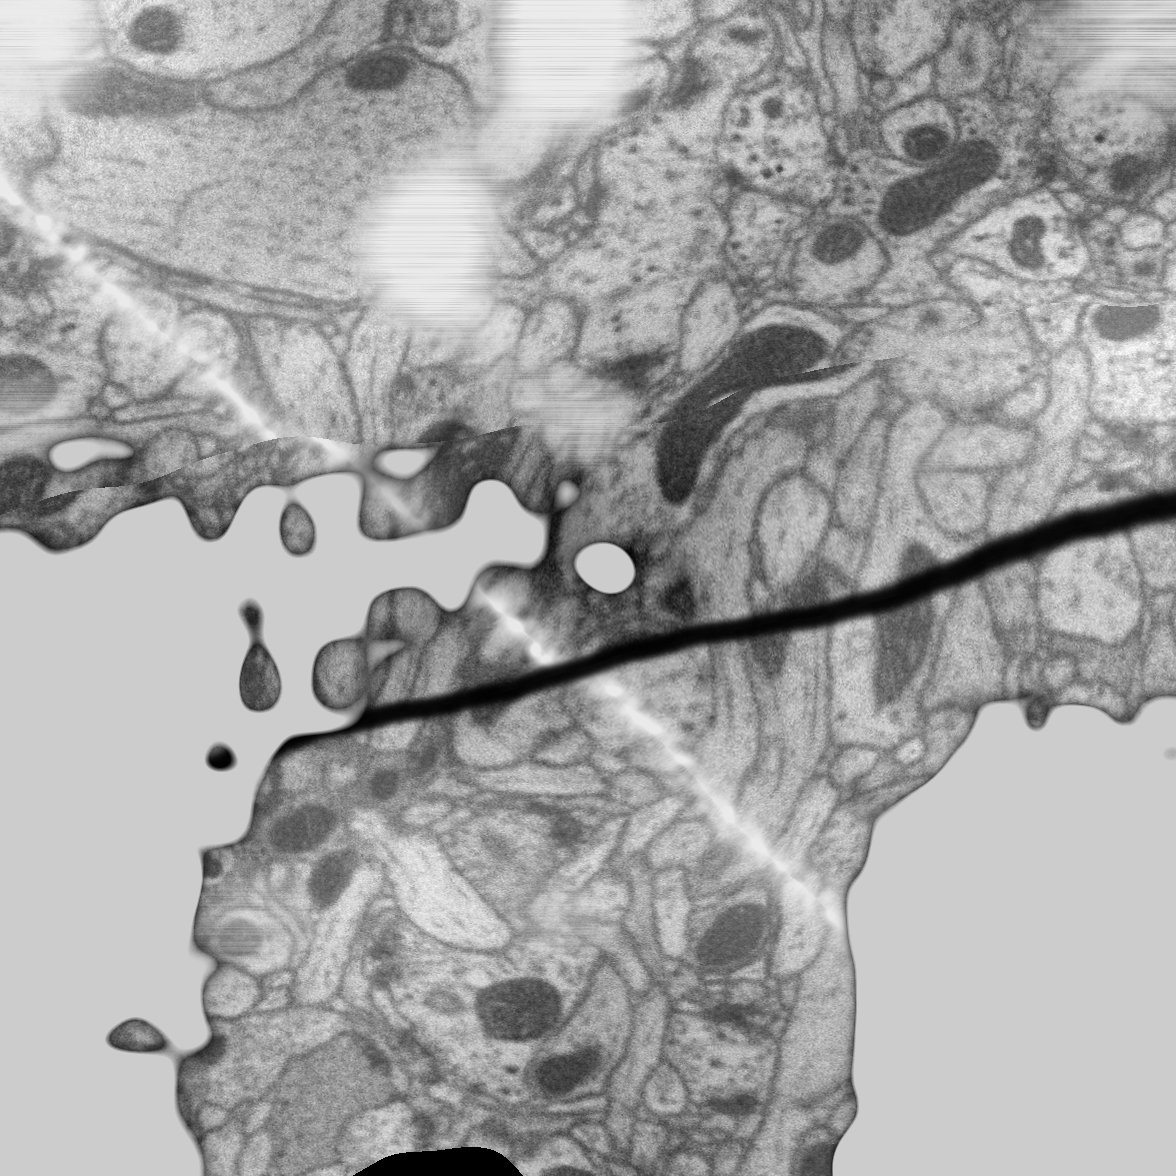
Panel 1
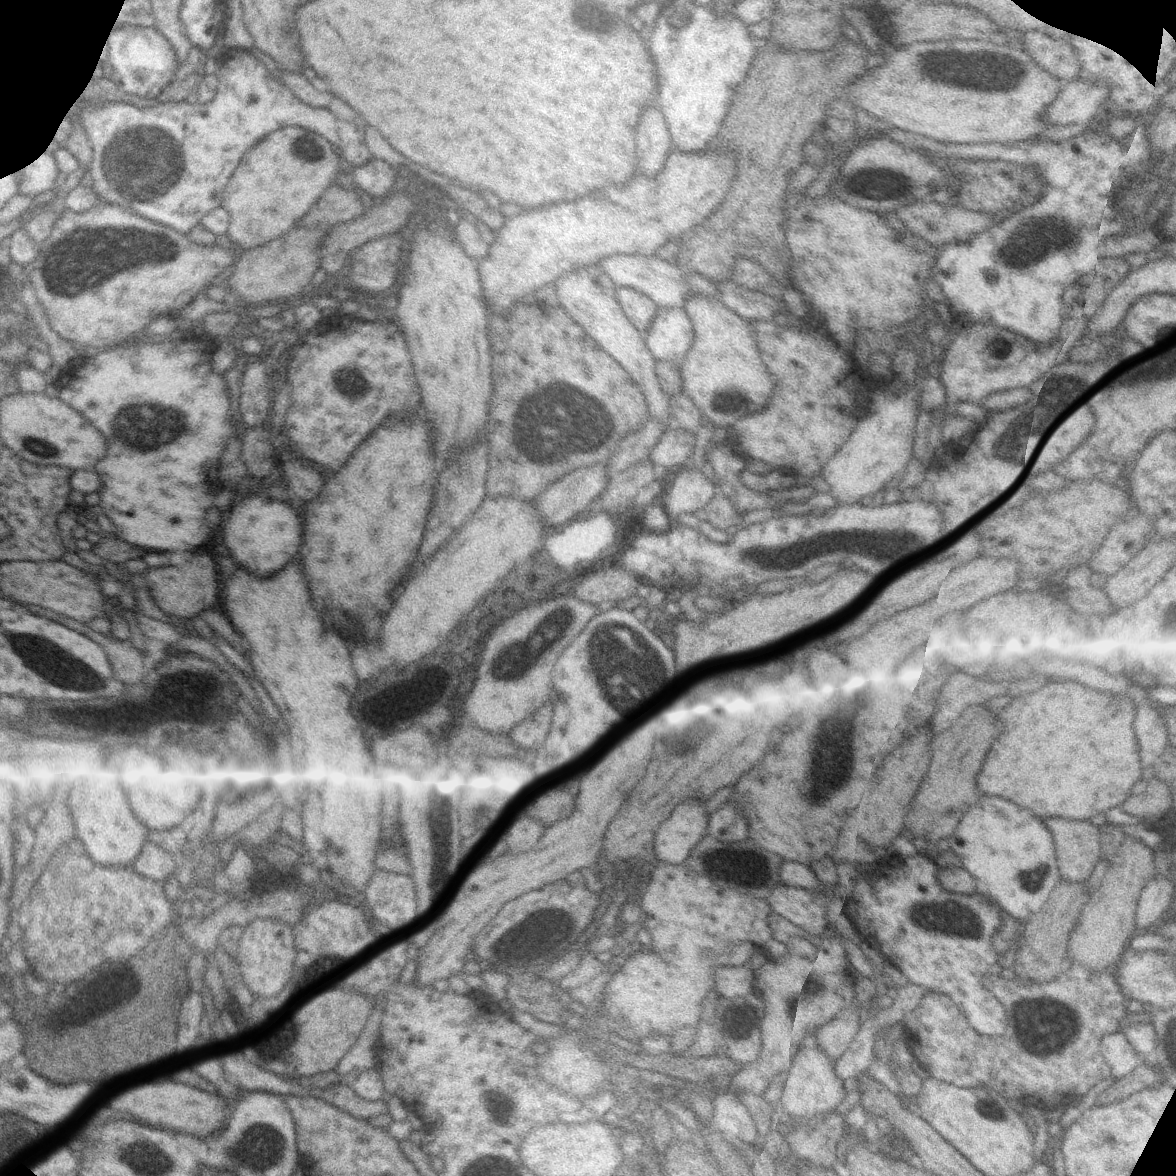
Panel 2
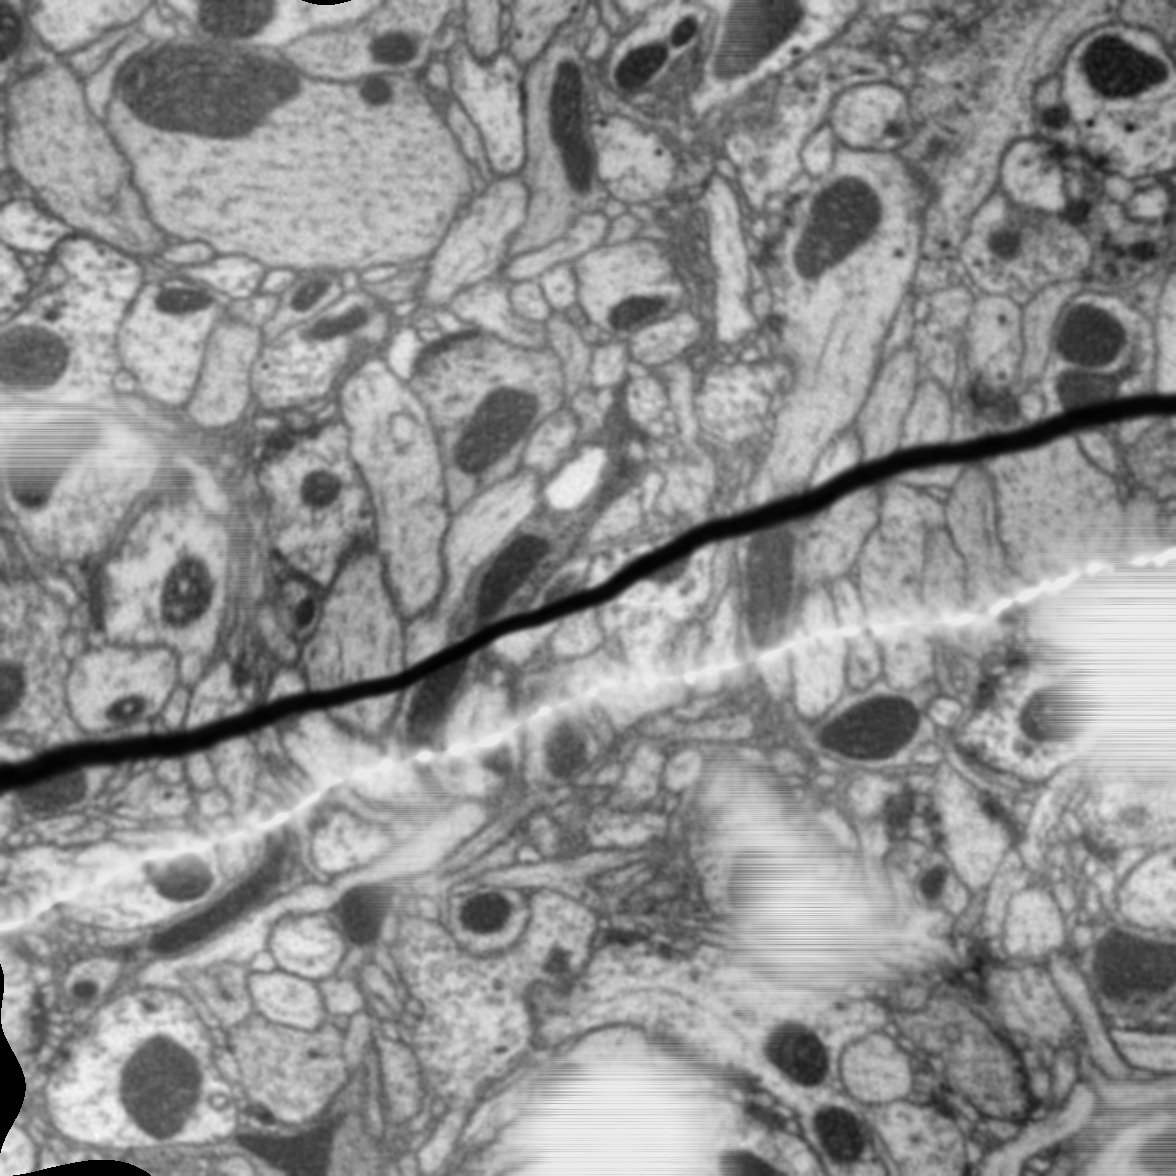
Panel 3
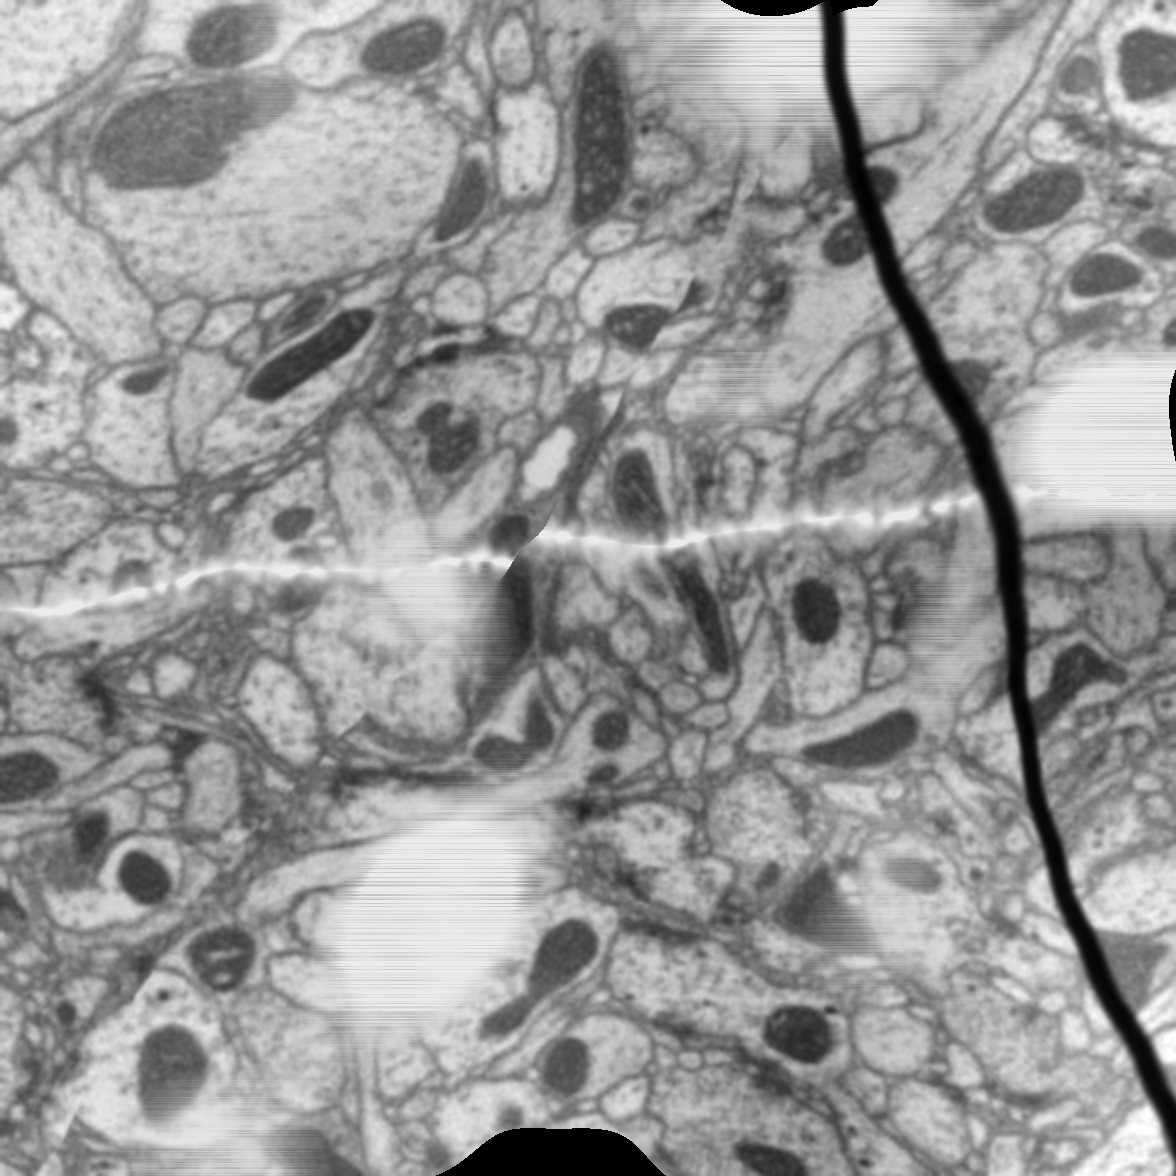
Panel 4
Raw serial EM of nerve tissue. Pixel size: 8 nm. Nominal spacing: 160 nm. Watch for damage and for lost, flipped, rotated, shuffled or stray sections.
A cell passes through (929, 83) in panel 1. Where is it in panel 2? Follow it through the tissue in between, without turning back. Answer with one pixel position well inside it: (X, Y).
(1165, 275)

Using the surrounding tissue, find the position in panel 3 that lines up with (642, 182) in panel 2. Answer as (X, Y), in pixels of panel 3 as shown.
(487, 201)

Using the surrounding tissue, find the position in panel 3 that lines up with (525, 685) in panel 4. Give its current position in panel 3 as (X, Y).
(466, 685)

